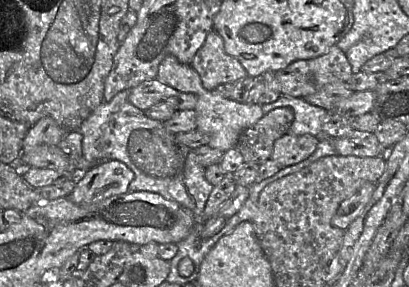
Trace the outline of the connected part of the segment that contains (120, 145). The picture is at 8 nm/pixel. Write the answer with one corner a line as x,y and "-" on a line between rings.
130,89
121,91
111,101
103,101
83,121
78,129
83,136
83,157
89,162
105,160
123,162
134,173
134,178
129,184
129,192
149,191
160,194
167,200
175,201
182,207
189,209
195,223
202,223
205,205
214,187
205,178
206,168
197,161
195,150
180,143
177,136
170,133
161,121
149,118
144,111
133,106
128,100
129,92

